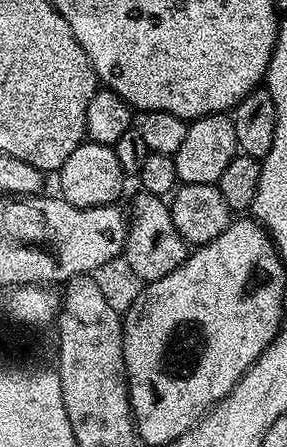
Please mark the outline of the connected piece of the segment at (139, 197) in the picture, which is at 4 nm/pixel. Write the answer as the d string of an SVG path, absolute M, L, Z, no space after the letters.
M136 191L135 201L129 207L129 223L127 241L123 247L122 257L127 260L129 269L143 282L157 278L165 278L165 274L173 274L177 266L181 266L189 255L189 245L177 234L177 226L173 226L173 218L168 201L162 196L154 196L148 192Z

